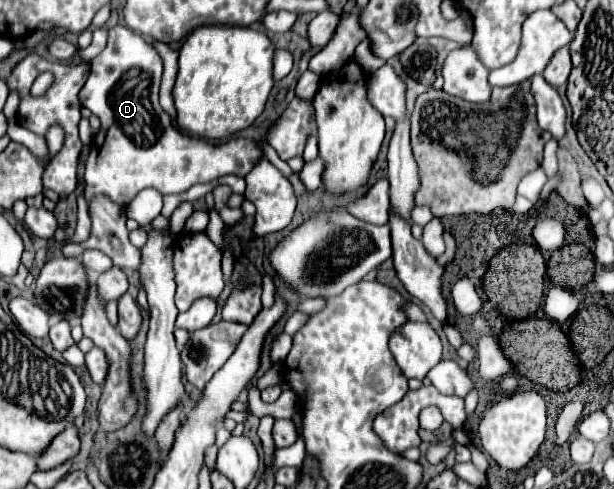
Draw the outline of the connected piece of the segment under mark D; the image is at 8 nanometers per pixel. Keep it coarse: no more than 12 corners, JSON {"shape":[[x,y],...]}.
{"shape":[[110,28],[82,106],[102,120],[86,198],[128,206],[262,160],[254,140],[184,134],[158,102],[162,58]]}

